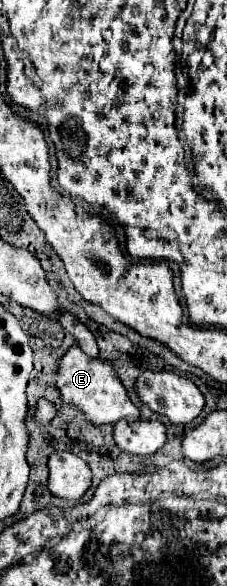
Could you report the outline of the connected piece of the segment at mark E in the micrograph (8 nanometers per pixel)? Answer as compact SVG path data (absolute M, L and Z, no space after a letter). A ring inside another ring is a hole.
M78 343L72 345L68 349L68 353L60 359L58 373L56 373L56 385L58 385L62 399L66 403L72 403L80 411L84 411L88 421L92 421L96 425L116 423L120 419L126 419L132 423L132 421L138 421L138 417L140 417L140 409L130 399L126 387L122 385L122 381L118 377L116 367L102 357L96 357L96 359L86 357L86 353L82 353Z

